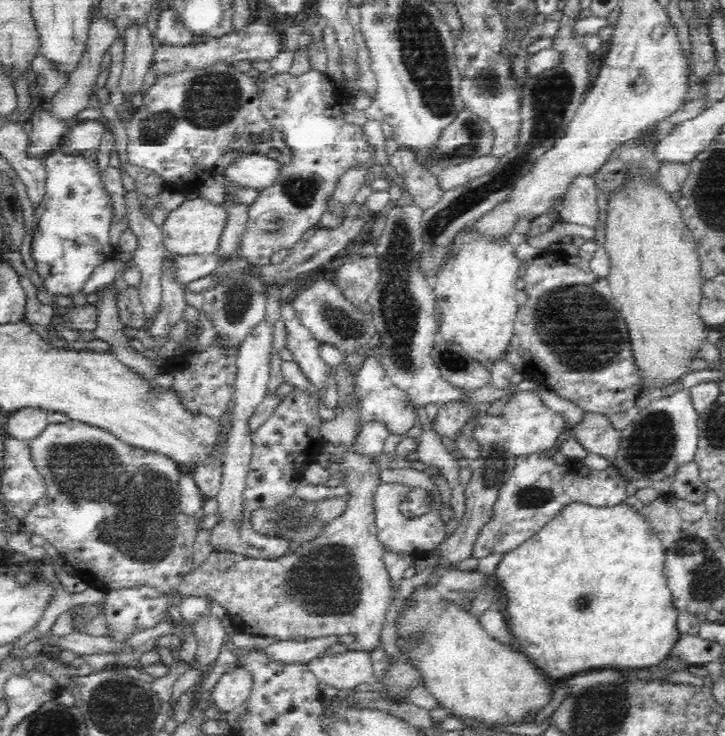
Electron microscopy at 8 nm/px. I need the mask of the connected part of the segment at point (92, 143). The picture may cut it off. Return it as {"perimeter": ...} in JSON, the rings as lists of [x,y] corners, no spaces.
{"perimeter":[[[104,120],[74,122],[67,131],[68,142],[78,153],[84,150],[94,151],[109,132],[107,128]]]}

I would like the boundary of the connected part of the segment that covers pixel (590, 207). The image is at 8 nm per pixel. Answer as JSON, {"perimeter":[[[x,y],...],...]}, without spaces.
{"perimeter":[[[576,171],[570,175],[565,188],[566,206],[561,212],[563,220],[595,227],[598,220],[598,214],[595,214],[596,190],[594,174]]]}

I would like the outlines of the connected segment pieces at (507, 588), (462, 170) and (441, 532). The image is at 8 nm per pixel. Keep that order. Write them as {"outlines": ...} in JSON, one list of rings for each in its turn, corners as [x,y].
{"outlines":[[[[574,501],[560,507],[560,510],[548,522],[544,523],[537,534],[532,535],[509,553],[503,554],[500,562],[494,568],[492,579],[500,594],[501,609],[505,615],[505,621],[513,636],[518,638],[522,652],[547,676],[562,678],[566,675],[564,672],[578,672],[582,668],[592,668],[592,666],[650,667],[659,664],[665,658],[668,647],[682,636],[675,629],[675,618],[678,612],[672,608],[672,594],[667,586],[664,561],[661,540],[658,535],[655,535],[650,522],[632,504],[620,501],[604,506]]],[[[485,154],[476,158],[469,158],[442,168],[434,175],[436,184],[442,192],[458,188],[468,180],[476,178],[481,174],[487,173],[496,164],[496,158]]],[[[381,482],[372,488],[372,514],[374,514],[374,525],[377,531],[377,540],[383,545],[393,549],[402,549],[408,553],[430,552],[445,540],[445,526],[439,515],[439,508],[435,507],[432,514],[421,518],[407,518],[401,514],[399,509],[404,494],[410,488],[404,487],[396,482]]]]}

